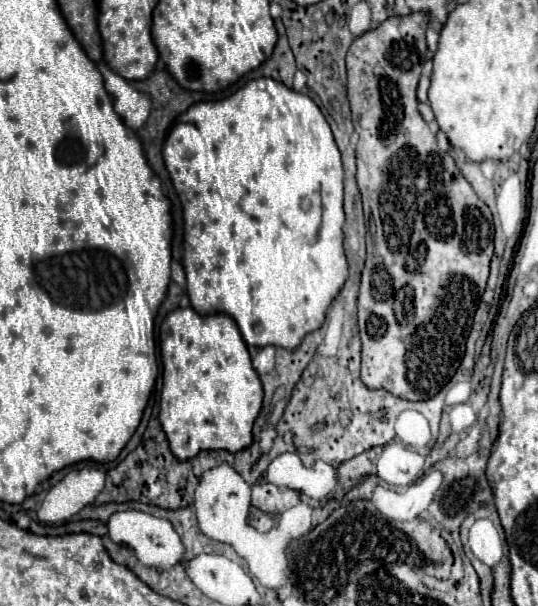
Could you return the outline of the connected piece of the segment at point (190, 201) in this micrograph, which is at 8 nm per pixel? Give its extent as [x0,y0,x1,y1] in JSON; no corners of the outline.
[163,78,349,352]

